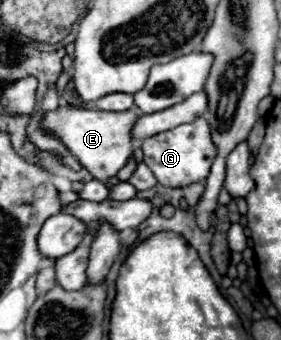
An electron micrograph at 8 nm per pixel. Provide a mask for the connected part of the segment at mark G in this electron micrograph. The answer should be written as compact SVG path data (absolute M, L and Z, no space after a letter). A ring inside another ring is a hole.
M198 117L192 123L184 123L178 125L176 129L144 139L142 151L144 151L144 163L150 167L158 183L162 183L164 187L188 187L192 183L204 181L216 157L216 145L212 145L210 125L204 117Z

